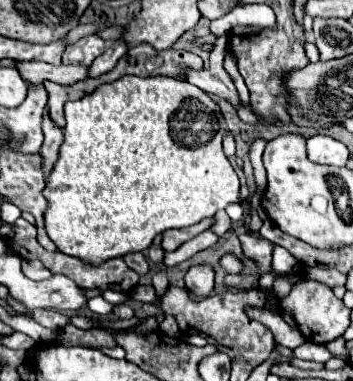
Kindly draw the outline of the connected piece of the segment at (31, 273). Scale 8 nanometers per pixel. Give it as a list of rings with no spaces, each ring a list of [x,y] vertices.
[[[23,259],[21,269],[23,273],[25,273],[25,277],[29,277],[29,279],[33,279],[33,281],[45,280],[53,275],[53,273],[49,272],[49,270],[37,260],[28,261]]]

